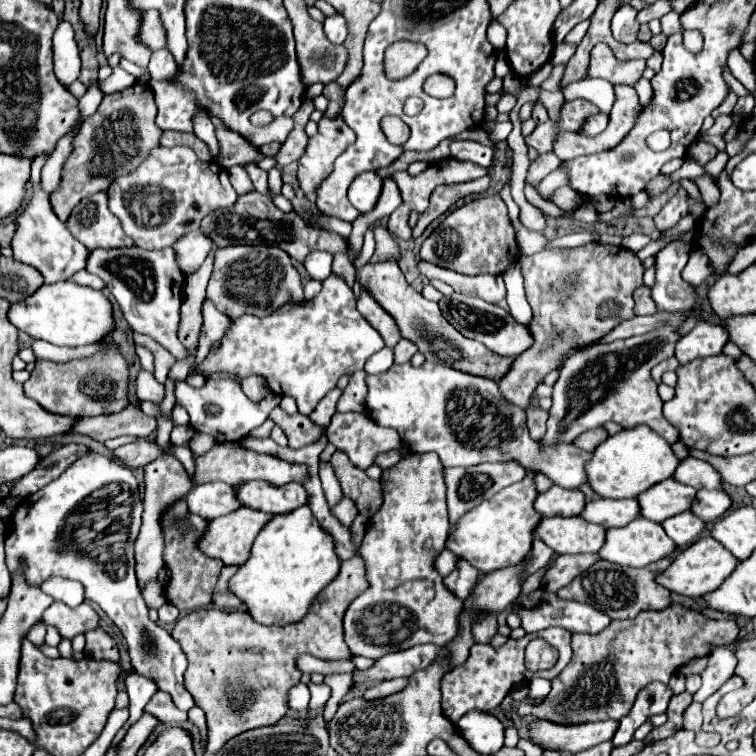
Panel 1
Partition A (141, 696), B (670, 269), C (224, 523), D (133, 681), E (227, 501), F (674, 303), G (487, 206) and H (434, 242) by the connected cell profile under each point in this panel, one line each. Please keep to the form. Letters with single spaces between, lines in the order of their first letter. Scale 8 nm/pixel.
A D
B F
C
E
G H

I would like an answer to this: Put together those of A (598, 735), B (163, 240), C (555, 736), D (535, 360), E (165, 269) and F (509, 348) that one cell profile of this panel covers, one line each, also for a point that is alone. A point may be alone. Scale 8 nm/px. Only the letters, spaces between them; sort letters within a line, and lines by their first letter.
A C
B
D
E
F

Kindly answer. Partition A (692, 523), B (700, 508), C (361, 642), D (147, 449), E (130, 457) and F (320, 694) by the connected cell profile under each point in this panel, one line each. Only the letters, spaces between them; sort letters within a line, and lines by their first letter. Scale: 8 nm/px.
A
B
C
D E
F

